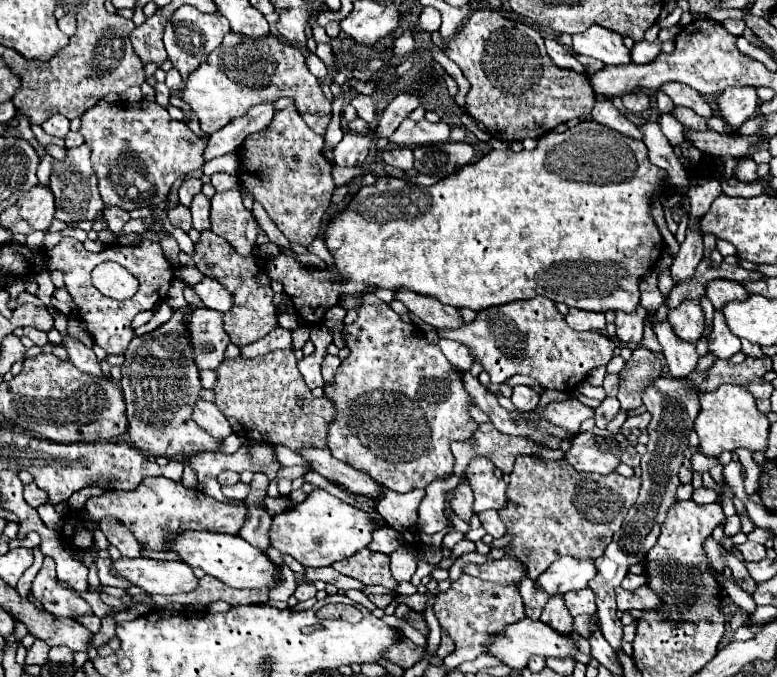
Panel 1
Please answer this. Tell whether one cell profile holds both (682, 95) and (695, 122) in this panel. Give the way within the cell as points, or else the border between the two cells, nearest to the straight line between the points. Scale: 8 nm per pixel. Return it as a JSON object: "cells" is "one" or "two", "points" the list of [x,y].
{"cells":"two","points":[[676,106],[687,106],[689,109],[694,110],[696,114],[699,114],[700,116],[709,119]]}

